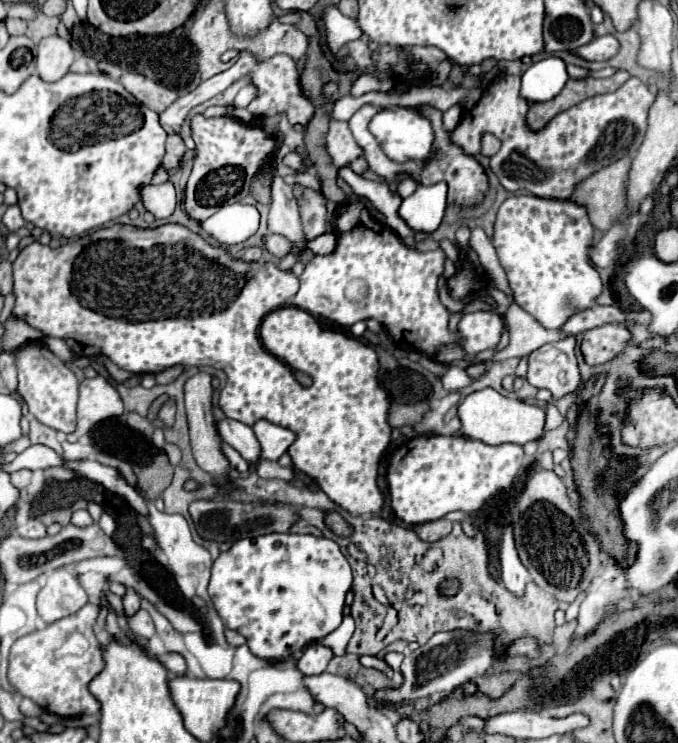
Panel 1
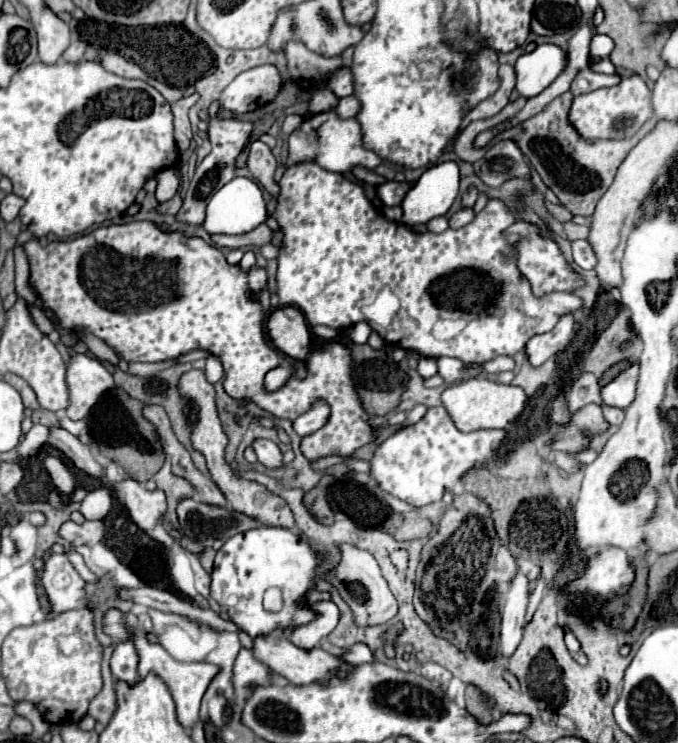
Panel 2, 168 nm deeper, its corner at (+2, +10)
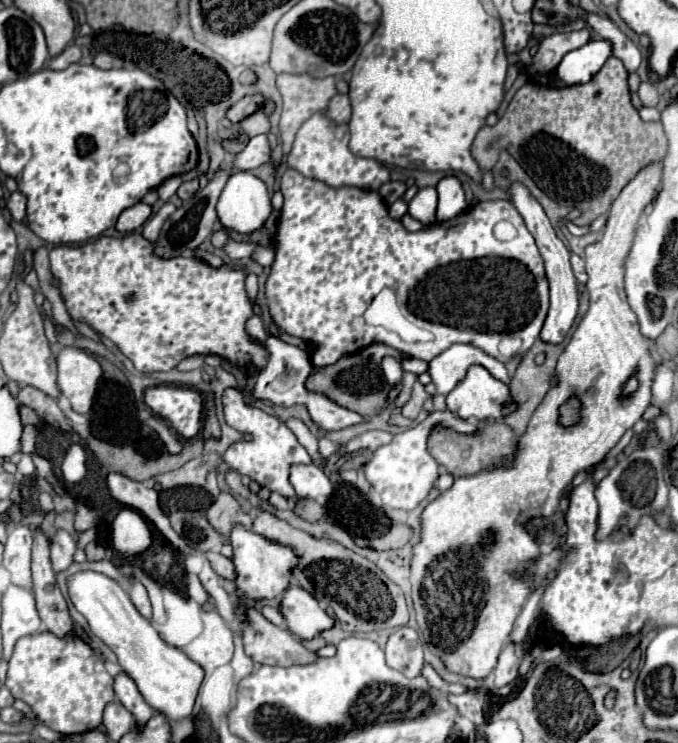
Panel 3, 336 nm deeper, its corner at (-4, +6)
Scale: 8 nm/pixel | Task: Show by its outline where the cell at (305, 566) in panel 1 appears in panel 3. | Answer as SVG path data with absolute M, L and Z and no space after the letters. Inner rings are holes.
M234 525L230 543L234 549L234 565L236 565L236 587L238 597L246 605L256 605L264 597L278 597L284 593L284 589L292 581L292 569L298 565L298 557L290 547L272 543L264 537L260 537L254 531L244 529L244 525Z

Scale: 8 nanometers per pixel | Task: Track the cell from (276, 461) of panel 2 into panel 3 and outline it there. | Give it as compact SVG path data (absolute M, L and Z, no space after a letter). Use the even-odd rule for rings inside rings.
M314 463L312 465L294 465L290 483L294 485L298 497L324 499L334 493L334 485L330 477L322 469L318 469Z

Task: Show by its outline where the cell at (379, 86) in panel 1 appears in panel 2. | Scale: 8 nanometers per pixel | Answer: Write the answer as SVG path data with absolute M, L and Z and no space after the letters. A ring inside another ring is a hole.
M348 67L338 69L336 73L330 75L328 87L338 95L338 97L350 97L354 93L354 81L352 81L352 73Z

